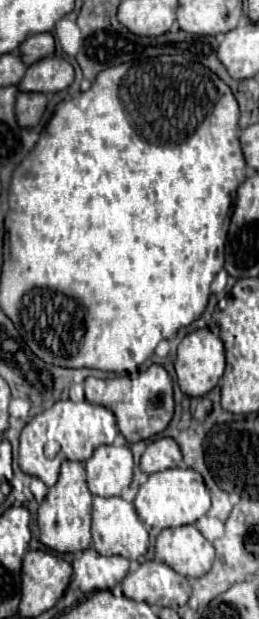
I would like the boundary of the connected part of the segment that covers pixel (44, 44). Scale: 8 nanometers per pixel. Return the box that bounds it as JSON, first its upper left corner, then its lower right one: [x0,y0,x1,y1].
[19,33,55,65]

